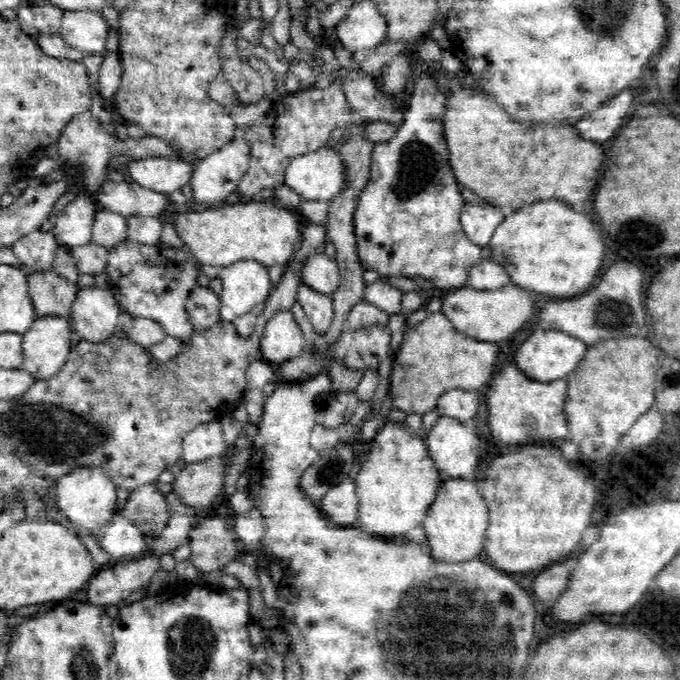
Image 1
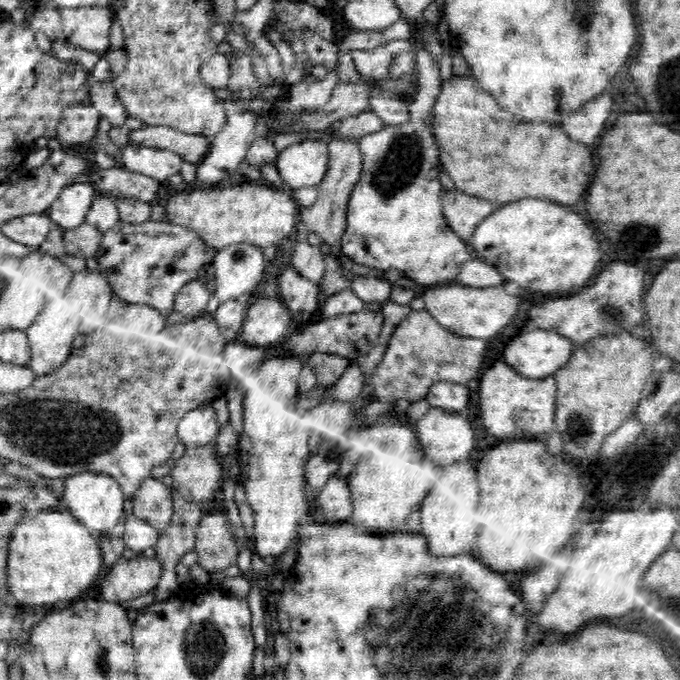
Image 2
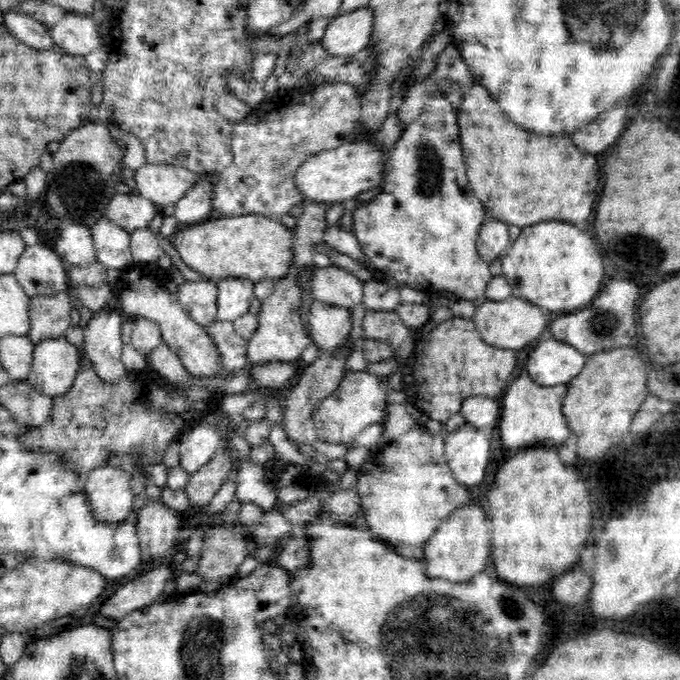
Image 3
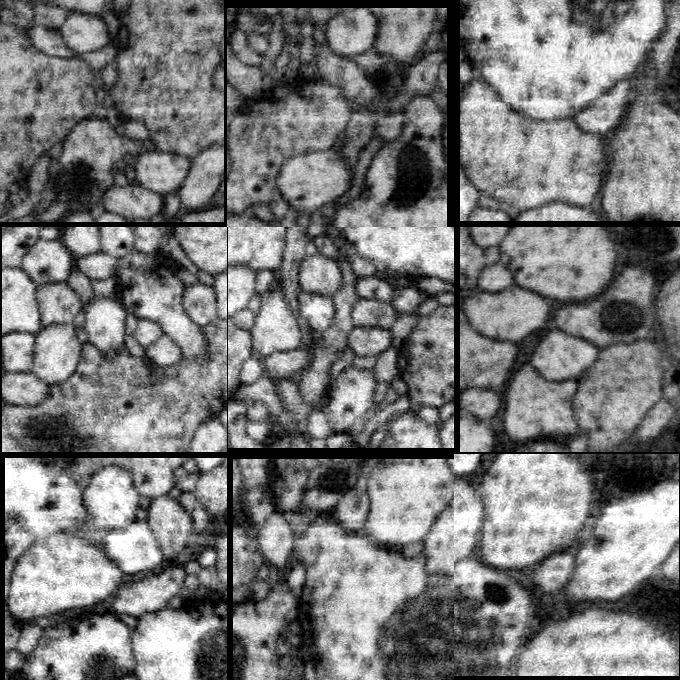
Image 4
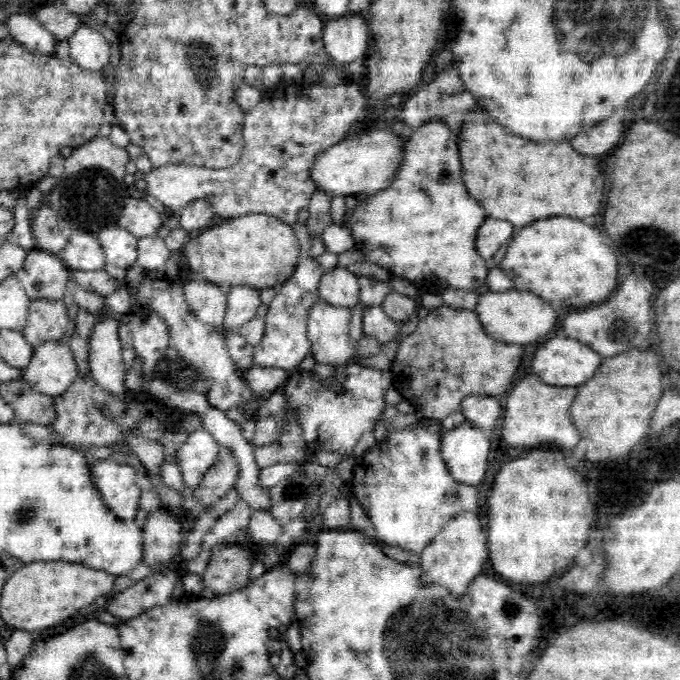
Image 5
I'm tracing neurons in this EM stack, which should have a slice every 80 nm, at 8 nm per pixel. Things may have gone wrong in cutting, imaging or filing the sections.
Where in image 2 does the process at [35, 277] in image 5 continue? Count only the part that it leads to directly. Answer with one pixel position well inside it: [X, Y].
[33, 230]

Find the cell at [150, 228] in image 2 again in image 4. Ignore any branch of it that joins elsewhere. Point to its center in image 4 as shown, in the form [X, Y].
[142, 291]

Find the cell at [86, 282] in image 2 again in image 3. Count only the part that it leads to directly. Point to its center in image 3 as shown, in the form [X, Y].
[104, 335]

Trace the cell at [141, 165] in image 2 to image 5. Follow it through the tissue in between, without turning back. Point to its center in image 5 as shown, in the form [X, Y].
[282, 136]

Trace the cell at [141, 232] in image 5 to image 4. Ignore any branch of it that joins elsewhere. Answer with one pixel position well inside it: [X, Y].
[134, 203]

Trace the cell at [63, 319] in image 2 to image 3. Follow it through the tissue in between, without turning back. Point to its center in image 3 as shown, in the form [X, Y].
[56, 364]

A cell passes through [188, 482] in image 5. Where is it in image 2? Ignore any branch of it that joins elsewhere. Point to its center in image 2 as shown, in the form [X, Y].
[200, 427]

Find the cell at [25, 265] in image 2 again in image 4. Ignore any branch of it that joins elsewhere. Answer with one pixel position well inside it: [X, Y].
[59, 304]

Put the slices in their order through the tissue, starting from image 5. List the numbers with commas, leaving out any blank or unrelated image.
5, 3, 4, 1, 2

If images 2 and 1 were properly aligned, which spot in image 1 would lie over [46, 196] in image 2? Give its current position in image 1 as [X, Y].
[49, 204]

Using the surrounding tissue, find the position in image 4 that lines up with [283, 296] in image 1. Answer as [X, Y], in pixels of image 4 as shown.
[275, 291]

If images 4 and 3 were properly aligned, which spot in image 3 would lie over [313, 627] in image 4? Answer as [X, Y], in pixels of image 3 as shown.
[302, 610]

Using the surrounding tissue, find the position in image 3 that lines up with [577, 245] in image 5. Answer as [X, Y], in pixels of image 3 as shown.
[569, 254]

